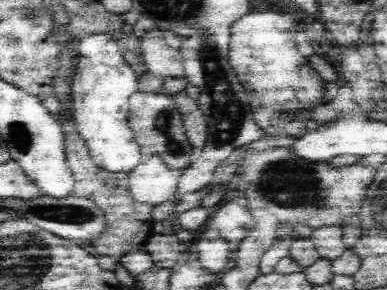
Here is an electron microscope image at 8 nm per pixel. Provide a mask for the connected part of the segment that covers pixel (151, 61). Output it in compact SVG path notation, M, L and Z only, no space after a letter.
M162 30L146 32L140 38L140 52L142 52L146 68L154 76L162 76L164 80L172 78L172 76L180 76L180 78L186 76L186 72L182 68L184 58L180 56L180 50L174 50L166 44Z

